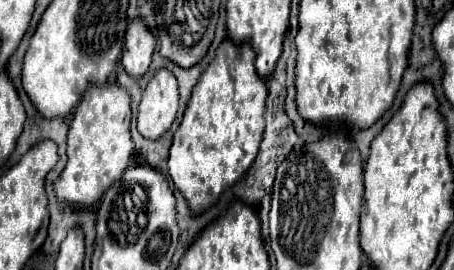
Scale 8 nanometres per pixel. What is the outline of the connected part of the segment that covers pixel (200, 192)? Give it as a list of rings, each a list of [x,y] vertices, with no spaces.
[[[225,38],[193,88],[169,152],[169,176],[193,214],[215,204],[219,194],[245,176],[253,164],[265,130],[265,98],[267,86],[255,72],[253,48],[249,42],[237,44]]]

